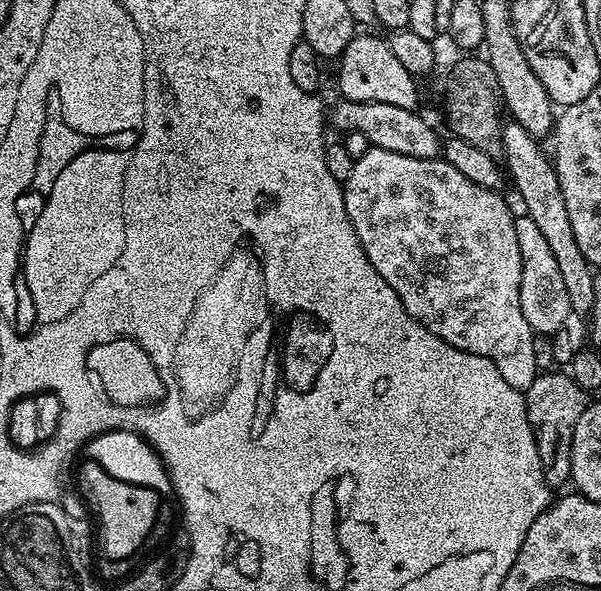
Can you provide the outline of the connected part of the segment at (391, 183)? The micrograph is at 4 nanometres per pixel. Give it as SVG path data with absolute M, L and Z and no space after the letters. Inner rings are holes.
M370 148L364 158L355 160L352 166L352 175L342 184L344 194L344 206L348 210L348 218L360 238L360 246L364 246L364 254L368 254L368 262L376 266L376 274L396 290L400 302L404 302L404 310L412 318L416 318L428 330L432 330L448 346L456 346L456 350L464 350L468 354L476 354L480 358L488 358L500 375L508 381L508 386L519 390L525 390L532 386L532 382L540 374L536 366L536 350L534 349L534 338L536 334L553 337L566 324L566 319L571 319L570 303L568 302L568 290L564 286L564 278L560 274L556 258L548 242L544 239L544 233L532 222L528 215L519 215L518 228L514 225L514 216L506 205L501 191L493 192L484 186L476 186L469 178L464 178L456 166L441 158L425 160L424 158L408 158L404 154L392 154L392 150L380 150Z

